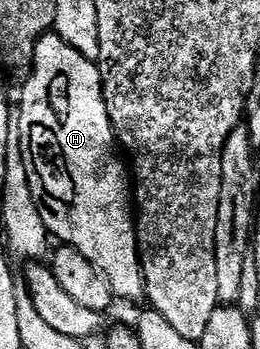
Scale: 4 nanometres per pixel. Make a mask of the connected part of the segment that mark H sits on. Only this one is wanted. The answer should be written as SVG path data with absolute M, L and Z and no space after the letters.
M57 32L45 34L36 44L34 53L34 71L30 74L22 90L22 111L16 114L16 129L20 136L20 148L24 156L24 168L28 172L28 184L32 188L32 196L38 201L42 211L42 219L46 225L47 235L54 234L59 239L59 243L76 248L80 256L87 257L88 261L102 273L108 280L108 284L114 289L115 299L122 300L127 298L130 302L143 301L146 298L146 281L142 275L142 259L138 252L138 227L136 225L136 214L132 209L132 182L128 177L128 170L122 167L120 159L114 155L116 151L116 139L114 129L108 116L106 107L106 97L102 95L102 77L98 71L97 65L91 59L80 56L76 48L72 48L67 42L58 35Z

